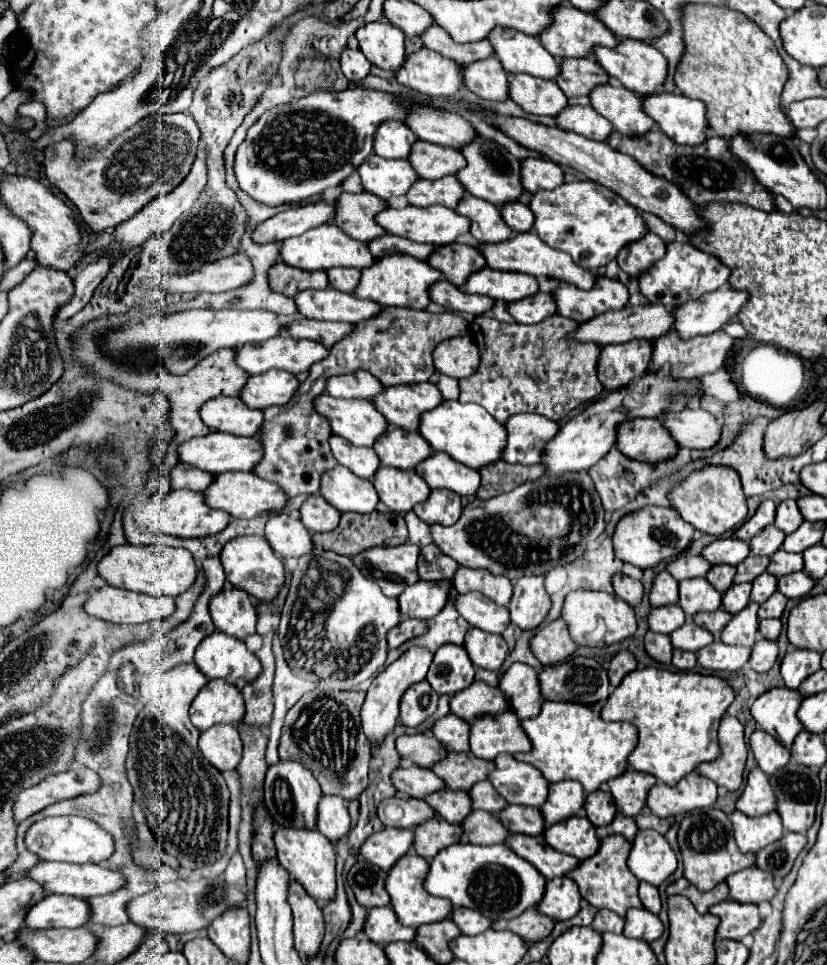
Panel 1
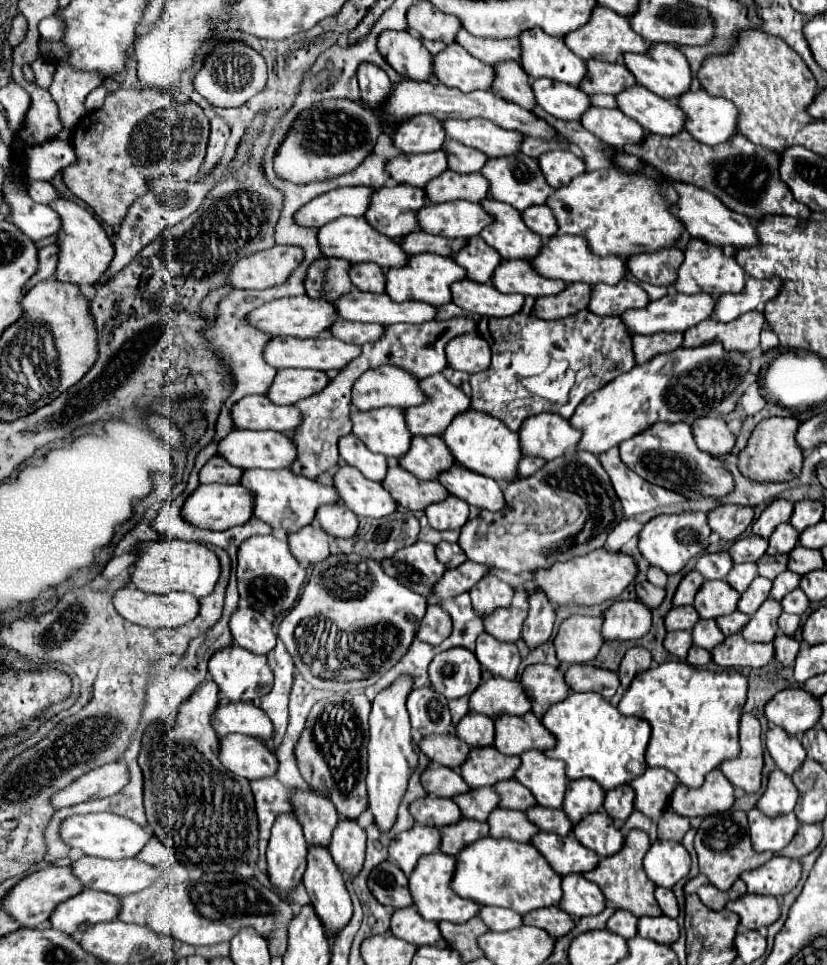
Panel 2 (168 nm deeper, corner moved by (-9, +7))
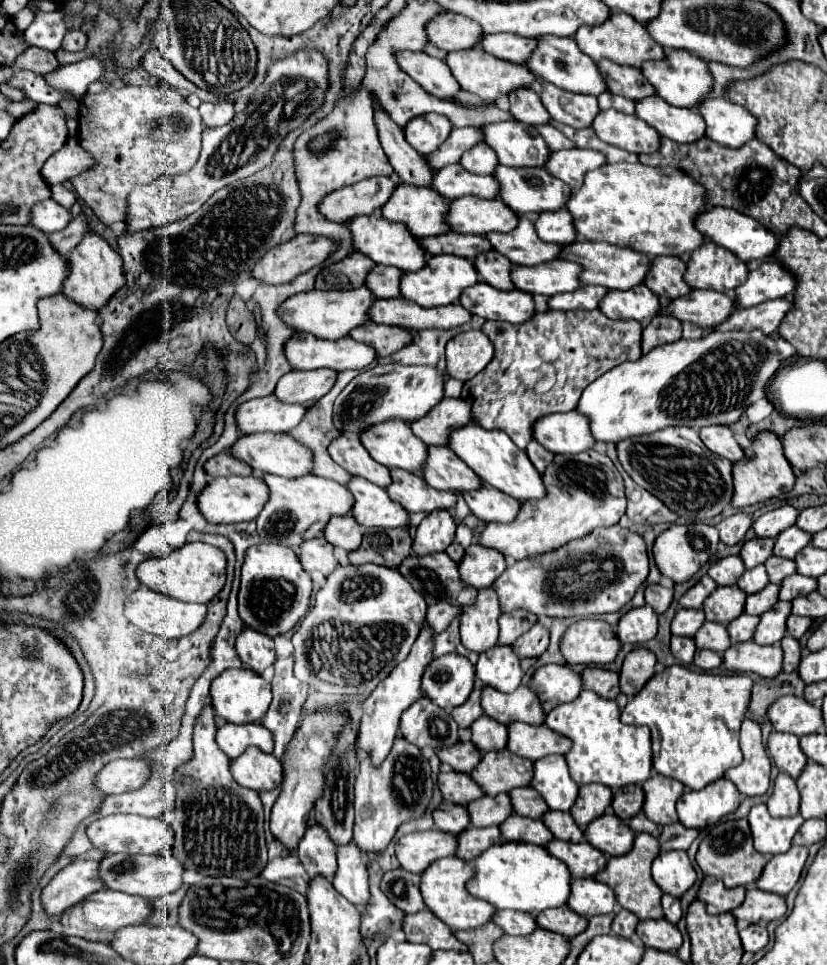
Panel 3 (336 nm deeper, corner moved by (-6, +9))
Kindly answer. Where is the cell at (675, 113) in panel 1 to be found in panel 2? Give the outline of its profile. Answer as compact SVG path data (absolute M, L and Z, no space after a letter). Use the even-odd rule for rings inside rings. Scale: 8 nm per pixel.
M687 91L677 99L685 113L685 131L705 145L719 145L735 133L737 109L723 97L713 97L707 91Z

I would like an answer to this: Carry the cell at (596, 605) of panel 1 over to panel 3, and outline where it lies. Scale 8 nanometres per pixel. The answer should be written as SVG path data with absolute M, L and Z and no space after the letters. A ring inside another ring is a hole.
M638 607L628 611L616 629L616 635L622 643L646 643L658 633L658 615L648 607Z

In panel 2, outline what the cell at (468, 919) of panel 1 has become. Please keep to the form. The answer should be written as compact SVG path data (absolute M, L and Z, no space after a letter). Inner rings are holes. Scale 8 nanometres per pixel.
M483 905L479 909L479 917L491 931L509 931L521 925L521 915L503 907Z

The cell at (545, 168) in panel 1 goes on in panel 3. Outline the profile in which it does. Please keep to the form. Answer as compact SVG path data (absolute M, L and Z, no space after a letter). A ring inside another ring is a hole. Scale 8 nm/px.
M574 147L574 149L564 149L564 151L552 153L546 163L546 169L550 171L550 175L558 177L572 189L580 189L584 183L586 171L602 167L604 163L606 163L604 153L594 151L594 149Z

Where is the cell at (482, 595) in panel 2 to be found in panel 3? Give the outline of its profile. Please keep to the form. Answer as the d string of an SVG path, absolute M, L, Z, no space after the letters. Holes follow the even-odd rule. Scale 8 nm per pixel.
M494 589L478 593L478 601L460 615L460 639L468 651L486 653L498 643L498 597Z

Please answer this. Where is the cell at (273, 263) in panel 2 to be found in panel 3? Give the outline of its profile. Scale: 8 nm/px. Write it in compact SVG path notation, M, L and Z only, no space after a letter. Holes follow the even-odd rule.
M300 233L294 239L270 249L254 265L254 277L268 285L290 283L308 269L322 265L336 249L338 243L330 237Z

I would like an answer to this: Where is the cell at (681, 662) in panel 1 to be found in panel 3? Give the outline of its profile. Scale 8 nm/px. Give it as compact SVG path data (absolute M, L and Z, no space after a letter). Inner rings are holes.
M696 651L694 665L700 667L702 671L710 671L710 669L716 669L722 665L722 657L714 651Z

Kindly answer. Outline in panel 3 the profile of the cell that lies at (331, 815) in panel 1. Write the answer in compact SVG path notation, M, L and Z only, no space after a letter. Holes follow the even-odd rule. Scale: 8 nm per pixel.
M348 843L346 847L338 849L338 875L332 881L334 889L344 895L354 905L368 905L370 891L368 891L368 871L366 871L366 859L354 847L354 843Z

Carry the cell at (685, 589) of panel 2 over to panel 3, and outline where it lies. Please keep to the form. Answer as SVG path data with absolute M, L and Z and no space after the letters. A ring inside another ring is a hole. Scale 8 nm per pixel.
M704 575L700 579L700 583L696 583L682 599L680 599L680 607L686 607L686 609L700 609L704 599L716 589L718 585L714 583L714 579L710 575Z

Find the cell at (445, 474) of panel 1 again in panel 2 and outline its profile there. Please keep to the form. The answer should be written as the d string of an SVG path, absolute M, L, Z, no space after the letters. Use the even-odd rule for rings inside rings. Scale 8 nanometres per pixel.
M455 463L451 469L443 471L439 477L439 483L453 495L461 497L469 505L475 505L479 509L499 511L505 505L501 487L495 479L485 477L481 473L475 473L467 467L461 467Z

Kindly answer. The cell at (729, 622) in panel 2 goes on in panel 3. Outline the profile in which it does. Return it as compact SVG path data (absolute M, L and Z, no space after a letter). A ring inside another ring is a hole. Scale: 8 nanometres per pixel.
M742 613L738 619L734 619L734 623L728 625L730 631L730 639L732 643L742 643L742 641L750 641L754 637L754 627L760 623L760 617L754 615L746 615Z

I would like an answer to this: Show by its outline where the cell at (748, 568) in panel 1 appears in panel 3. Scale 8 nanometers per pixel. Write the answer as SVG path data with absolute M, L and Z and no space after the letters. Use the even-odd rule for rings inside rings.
M770 557L766 561L766 571L768 571L770 583L782 583L782 579L796 573L796 563L782 557Z

